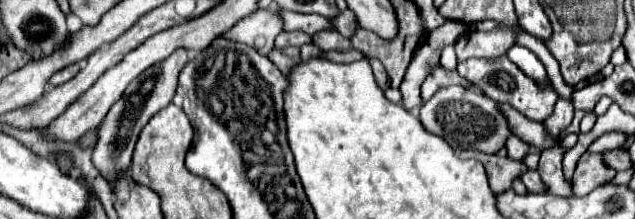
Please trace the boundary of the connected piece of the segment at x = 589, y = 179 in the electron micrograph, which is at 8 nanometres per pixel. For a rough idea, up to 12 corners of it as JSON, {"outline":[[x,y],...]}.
{"outline":[[598,153],[582,155],[574,171],[574,197],[610,182],[616,170]]}

